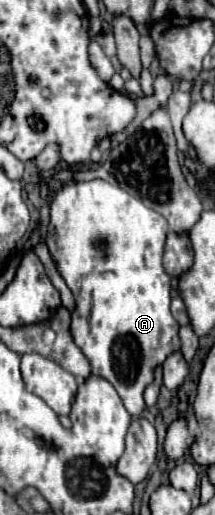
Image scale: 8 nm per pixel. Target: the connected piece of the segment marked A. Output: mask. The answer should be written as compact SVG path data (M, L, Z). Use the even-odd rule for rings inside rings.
M103 179L71 183L63 187L51 203L51 221L45 243L57 271L75 297L71 337L89 359L91 371L105 377L117 389L131 415L141 415L147 409L143 391L153 381L157 365L161 365L169 353L179 351L179 325L169 311L171 277L161 263L167 233L169 225L165 217Z

